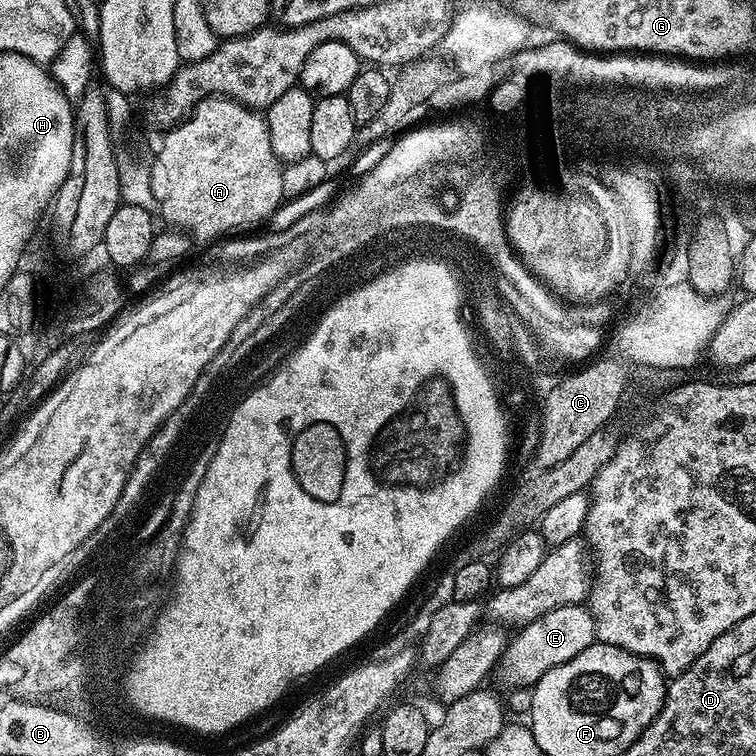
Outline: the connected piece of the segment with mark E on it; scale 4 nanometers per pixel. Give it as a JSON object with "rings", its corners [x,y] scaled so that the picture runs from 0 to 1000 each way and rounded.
{"rings":[[[772,799],[738,802],[738,807],[728,807],[717,812],[706,823],[692,827],[684,843],[680,841],[667,861],[659,880],[659,896],[673,911],[706,907],[733,881],[743,881],[754,876],[754,870],[765,870],[770,860],[790,851],[788,824],[783,808]]]}

